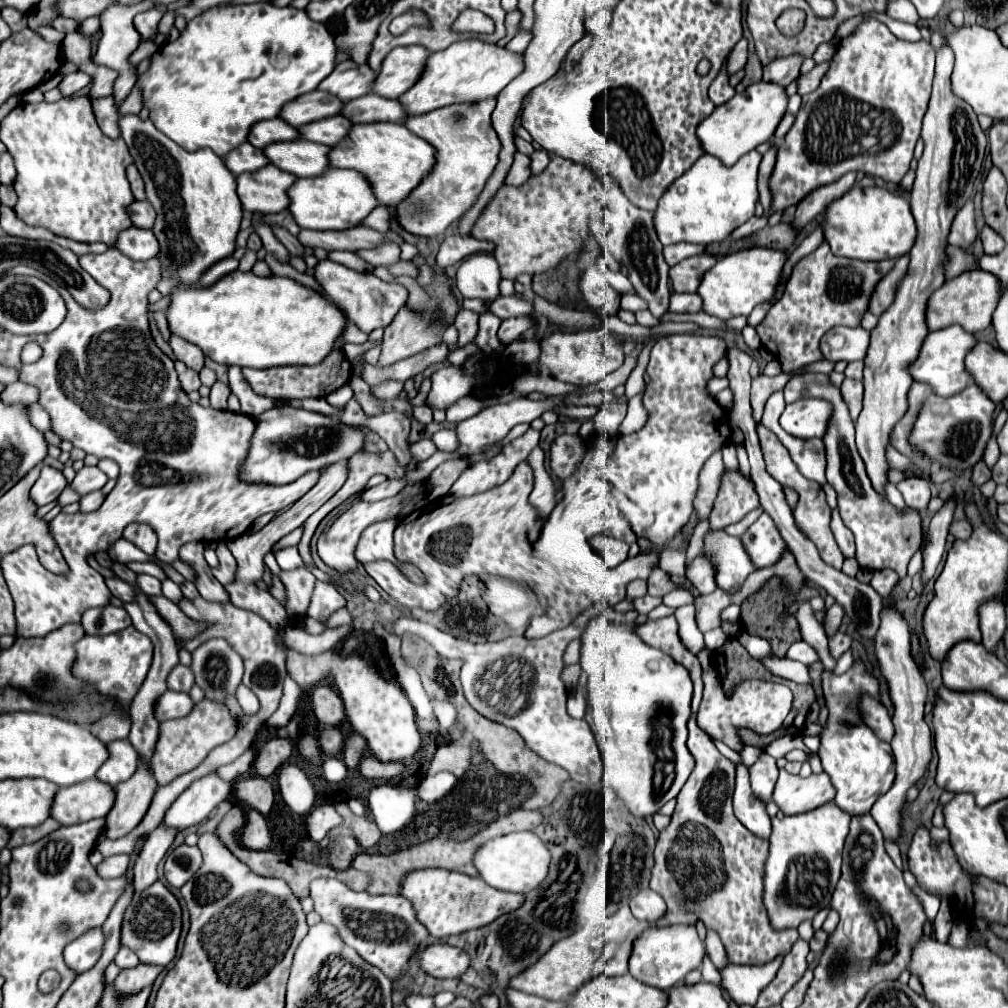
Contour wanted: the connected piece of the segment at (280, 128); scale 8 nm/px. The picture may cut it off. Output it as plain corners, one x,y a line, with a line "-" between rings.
277,117
277,119
269,119
269,121
259,121
257,125
253,125
247,139
249,139
249,143
263,149
265,145
271,145
271,143
277,143
277,141
301,139
301,131

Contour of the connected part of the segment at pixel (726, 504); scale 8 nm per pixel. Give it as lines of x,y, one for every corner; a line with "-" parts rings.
725,469
713,511
709,515
711,529
737,523
757,507
761,507
761,503
753,481
747,479
741,469

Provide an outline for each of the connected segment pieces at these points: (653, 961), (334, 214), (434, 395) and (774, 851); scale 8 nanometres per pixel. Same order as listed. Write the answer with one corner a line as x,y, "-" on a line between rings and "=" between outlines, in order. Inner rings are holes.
671,925
661,929
649,929
643,935
637,937
633,945
633,953
629,959
629,973
643,981
645,985
669,991
677,983
683,981
683,977
703,965
707,951
705,943
699,939
697,929
693,925
=
329,169
319,177
297,179
289,189
291,205
289,211
293,213
295,221
303,229
317,229
317,231
341,231
359,227
363,219
371,213
379,201
373,197
373,187
361,173
349,169
=
445,365
437,373
433,373
431,381
433,381
433,385
431,385
427,401
439,409
445,409
453,401
457,401
465,395
471,395
471,389
475,383
473,377
465,375
463,369
455,367
455,365
=
829,801
813,811
801,813
801,815
785,816
781,819
773,817
773,835
771,835
771,847
769,847
769,859
765,863
765,907
771,917
771,925
775,929
785,927
799,927
801,921
813,919
821,909
829,907
833,889
841,875
841,851
845,837
849,833
849,813
843,813
843,809
837,809
835,801

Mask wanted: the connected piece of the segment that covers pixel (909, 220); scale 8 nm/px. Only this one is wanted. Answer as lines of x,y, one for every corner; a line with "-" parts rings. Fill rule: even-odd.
851,187
841,199
827,207
825,239
831,251
839,257
861,261
885,261
897,259
909,253
917,237
917,225
911,215
911,205
905,197
891,193
883,187

